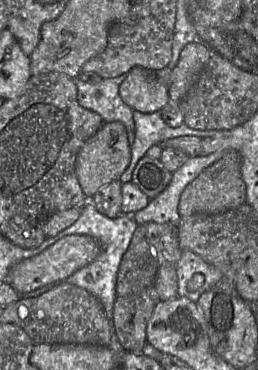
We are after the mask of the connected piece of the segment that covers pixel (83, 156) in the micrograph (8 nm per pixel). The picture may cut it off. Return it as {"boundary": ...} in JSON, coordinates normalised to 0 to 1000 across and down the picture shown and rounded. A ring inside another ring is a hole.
{"boundary":[[[407,330],[314,397],[295,430],[295,476],[329,530],[349,538],[399,503],[461,486],[508,432],[492,354],[469,330]]]}

